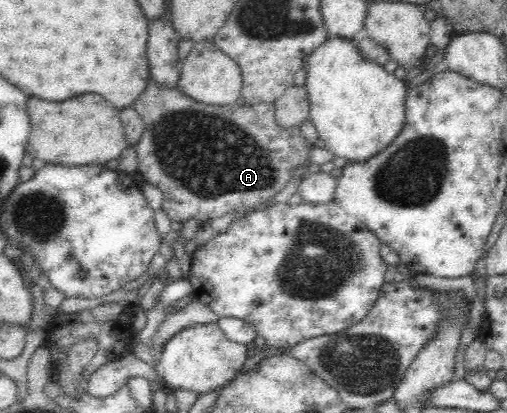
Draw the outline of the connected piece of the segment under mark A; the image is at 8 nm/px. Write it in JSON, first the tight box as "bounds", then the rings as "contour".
{"bounds":[132,77,309,224],"contour":[[[149,77],[144,92],[132,106],[144,123],[144,132],[135,145],[138,174],[144,183],[158,187],[164,193],[162,209],[173,222],[184,223],[188,218],[197,218],[202,224],[228,212],[235,212],[235,218],[240,218],[281,192],[291,182],[292,170],[308,161],[309,147],[300,129],[280,127],[274,121],[273,104],[202,104],[176,88],[156,84]]]}

